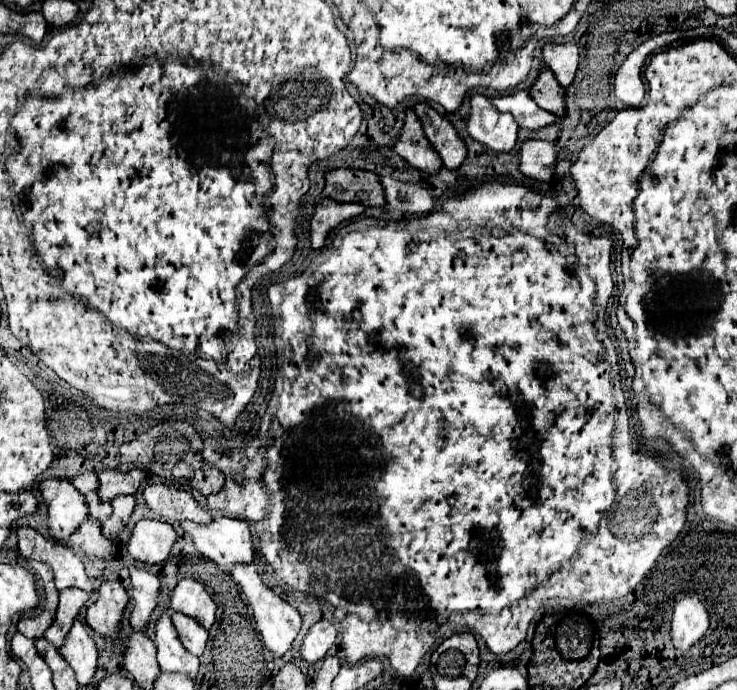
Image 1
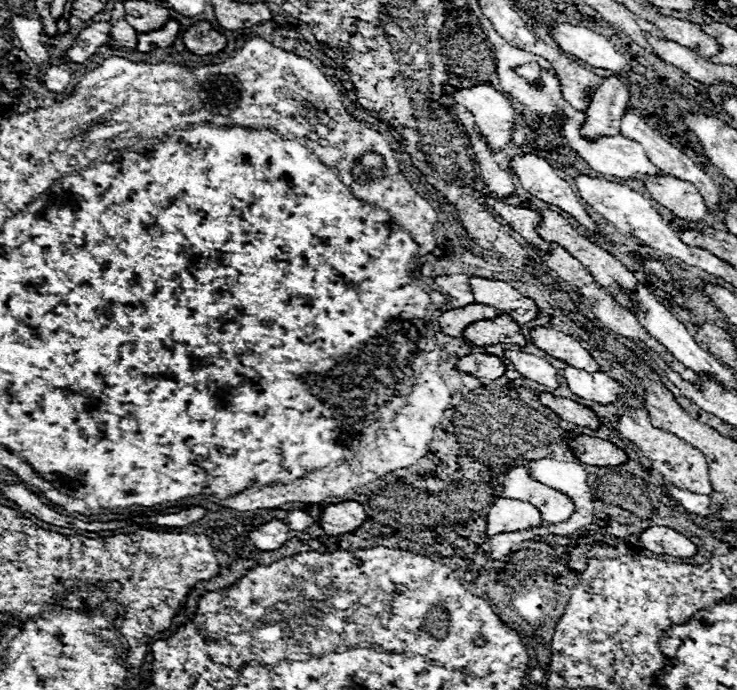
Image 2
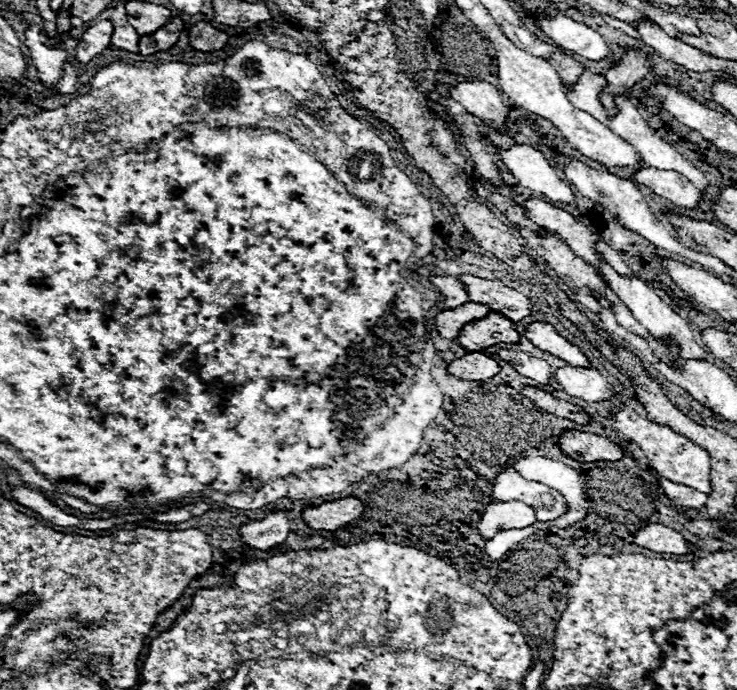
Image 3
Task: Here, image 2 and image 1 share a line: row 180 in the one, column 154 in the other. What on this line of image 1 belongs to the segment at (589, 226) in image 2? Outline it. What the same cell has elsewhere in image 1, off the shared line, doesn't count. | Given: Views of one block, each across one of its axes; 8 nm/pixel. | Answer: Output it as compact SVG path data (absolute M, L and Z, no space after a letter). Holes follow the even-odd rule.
M144 518L132 530L132 538L128 542L128 554L136 562L142 562L144 566L164 564L170 558L174 542L176 532L168 522Z

